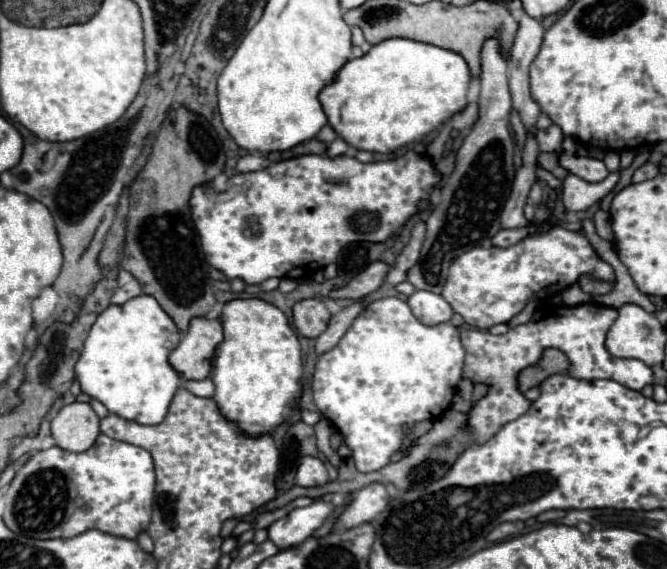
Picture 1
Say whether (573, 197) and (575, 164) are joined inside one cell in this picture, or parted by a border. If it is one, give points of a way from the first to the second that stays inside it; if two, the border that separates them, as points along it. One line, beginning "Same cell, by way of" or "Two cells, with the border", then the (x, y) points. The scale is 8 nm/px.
Two cells, with the border (569, 173), (575, 174), (578, 178), (586, 180), (586, 182), (593, 183), (602, 182), (611, 173)

